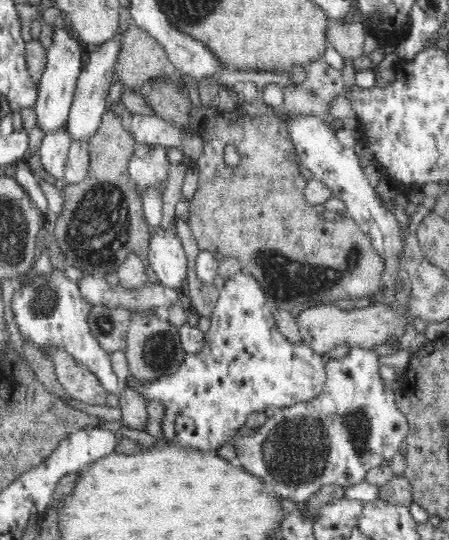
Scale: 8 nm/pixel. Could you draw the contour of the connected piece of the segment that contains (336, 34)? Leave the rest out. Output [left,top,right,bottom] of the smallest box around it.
[326,20,367,61]

